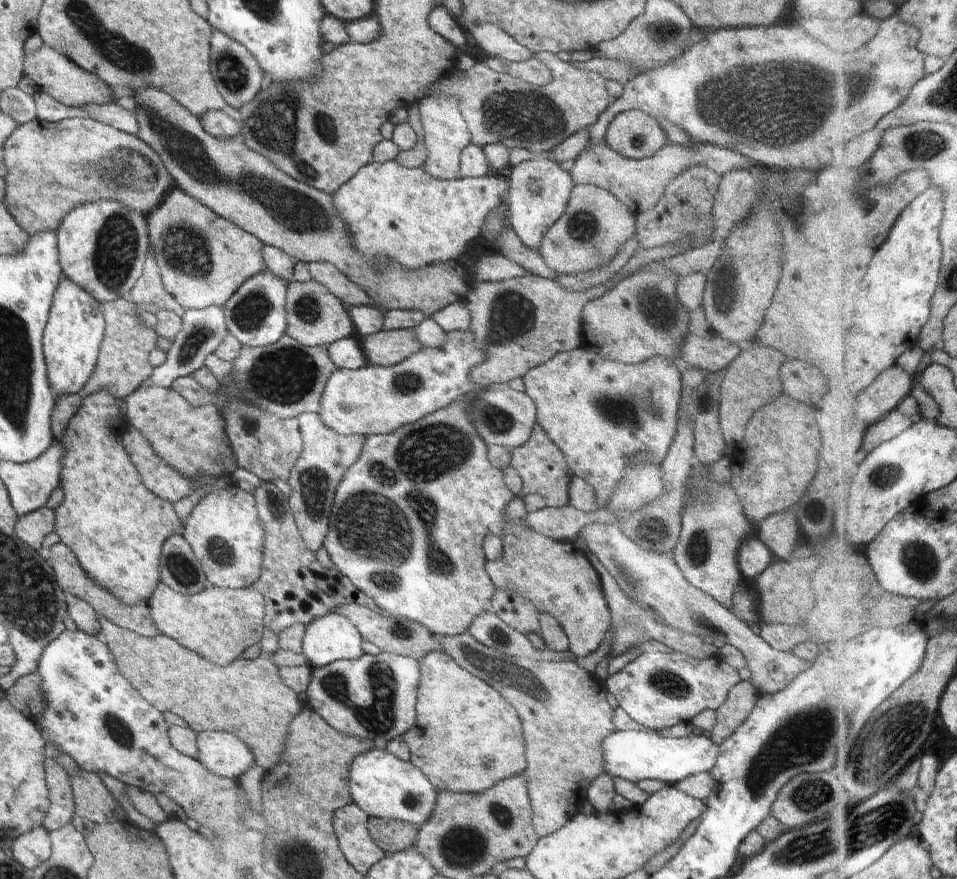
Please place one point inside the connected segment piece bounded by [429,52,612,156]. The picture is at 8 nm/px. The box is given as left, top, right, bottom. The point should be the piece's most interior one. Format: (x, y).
(497, 108)

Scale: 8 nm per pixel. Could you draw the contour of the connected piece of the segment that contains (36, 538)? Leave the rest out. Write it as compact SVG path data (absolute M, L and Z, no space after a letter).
M46 506L21 516L15 524L16 536L32 550L40 550L42 541L55 531L55 509Z

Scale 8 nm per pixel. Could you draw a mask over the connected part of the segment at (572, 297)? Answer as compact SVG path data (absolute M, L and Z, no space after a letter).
M687 238L674 246L638 250L616 277L604 285L580 293L562 288L556 280L532 274L507 281L473 283L466 293L464 304L471 314L473 339L485 353L485 361L470 369L471 383L486 388L501 387L508 380L523 378L530 369L543 365L555 354L583 346L583 340L580 340L580 314L586 302L608 292L620 280L620 276L637 272L650 262L686 252L689 245Z

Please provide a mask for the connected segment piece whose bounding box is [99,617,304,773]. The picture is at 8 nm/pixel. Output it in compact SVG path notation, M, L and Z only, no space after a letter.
M103 617L99 618L101 626L102 640L106 643L106 646L110 649L110 652L114 655L118 670L121 675L144 697L144 700L148 704L151 704L154 708L157 708L161 713L168 710L172 714L179 716L182 720L185 720L193 731L199 733L200 731L226 731L227 733L237 736L240 740L243 740L247 747L250 747L254 758L258 765L260 765L268 773L275 766L278 766L282 758L282 752L285 749L285 742L287 734L289 733L288 725L290 721L302 710L304 704L298 700L298 694L291 688L288 688L280 678L279 668L273 663L273 654L280 648L279 646L279 635L276 634L272 629L265 627L263 637L261 638L262 652L256 659L236 659L234 662L227 664L225 667L218 666L209 660L206 660L203 656L196 654L189 648L182 646L179 642L176 642L173 638L164 634L158 635L157 637L143 637L138 633L120 628L118 625L112 624L109 620Z

